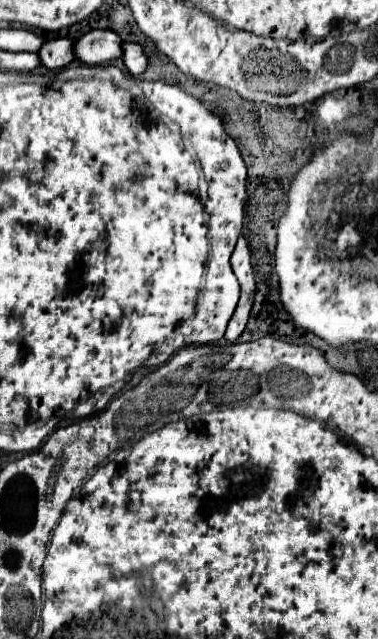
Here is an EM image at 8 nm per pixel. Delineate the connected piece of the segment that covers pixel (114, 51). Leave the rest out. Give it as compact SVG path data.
M92 30L74 42L74 56L76 56L76 60L90 64L90 66L104 64L108 60L122 56L120 44L122 44L122 40L116 32Z

